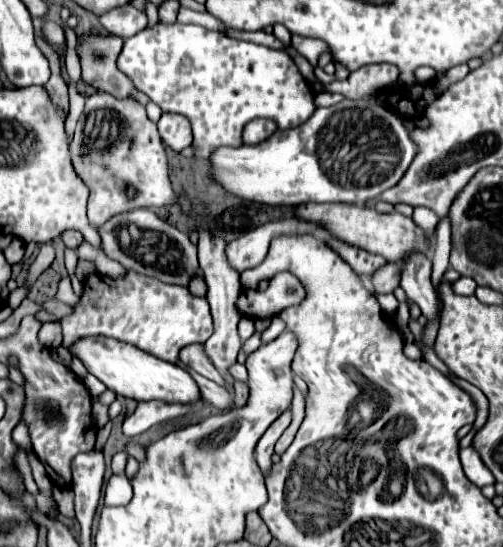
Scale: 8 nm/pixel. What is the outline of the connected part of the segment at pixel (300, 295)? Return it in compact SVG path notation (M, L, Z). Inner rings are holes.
M279 272L271 278L265 292L255 288L241 288L235 302L237 310L249 318L273 318L289 306L297 306L305 300L305 288L301 280L291 272ZM289 288L295 292L289 294Z

